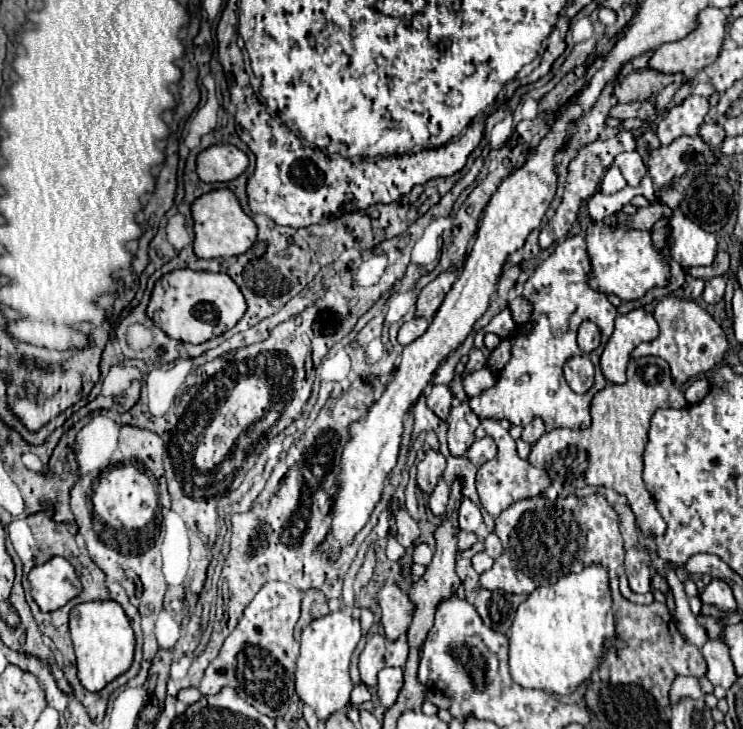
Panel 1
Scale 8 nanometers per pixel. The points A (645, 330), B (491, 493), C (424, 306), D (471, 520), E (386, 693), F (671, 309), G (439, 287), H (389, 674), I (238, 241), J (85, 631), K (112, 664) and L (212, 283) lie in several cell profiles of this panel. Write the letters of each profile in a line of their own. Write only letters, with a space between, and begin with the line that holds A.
A
B
C G
D
E H
F
I
J K
L

